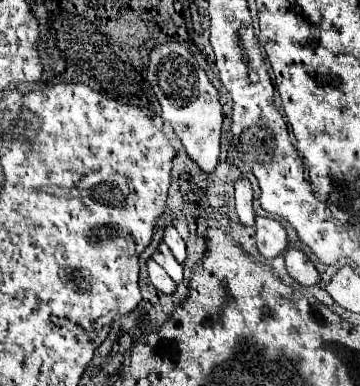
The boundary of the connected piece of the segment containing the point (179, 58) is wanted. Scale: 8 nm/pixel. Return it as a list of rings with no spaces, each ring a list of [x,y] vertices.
[[[180,43],[158,45],[150,53],[148,81],[162,105],[162,117],[172,123],[188,157],[204,173],[212,173],[220,161],[222,105],[218,101],[218,91],[206,77],[206,73],[198,67],[194,55]]]

